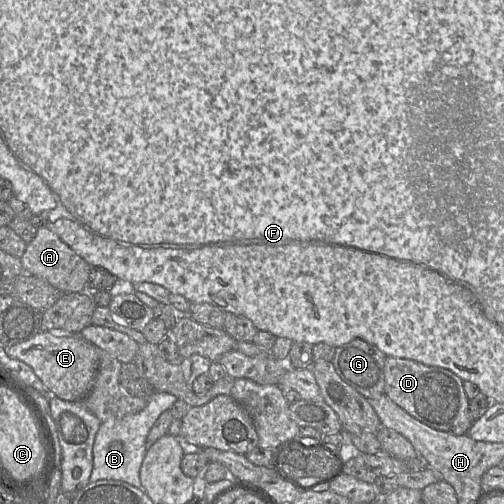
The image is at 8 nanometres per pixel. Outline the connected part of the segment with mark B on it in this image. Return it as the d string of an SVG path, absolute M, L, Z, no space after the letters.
M155 392L140 412L117 420L102 422L93 446L93 468L90 483L99 480L119 480L142 489L140 468L147 451L147 436L158 417L169 410L177 398L166 392Z

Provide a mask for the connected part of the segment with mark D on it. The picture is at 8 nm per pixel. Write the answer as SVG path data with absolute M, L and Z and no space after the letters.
M387 356L384 364L385 394L414 418L436 430L454 435L468 432L474 419L463 380L451 370L428 366L411 359Z

